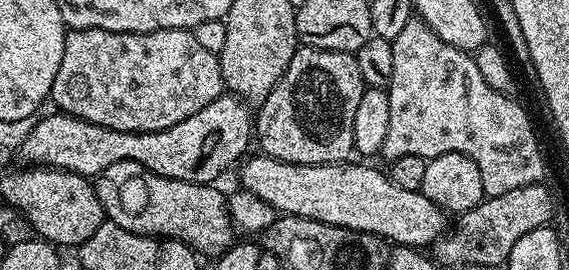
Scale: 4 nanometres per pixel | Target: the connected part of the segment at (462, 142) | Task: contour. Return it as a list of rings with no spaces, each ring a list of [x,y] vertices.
[[[419,17],[412,18],[406,29],[391,40],[391,44],[394,49],[394,73],[386,88],[390,97],[390,129],[380,150],[385,160],[425,153],[428,159],[442,153],[462,153],[478,165],[484,178],[485,196],[510,193],[510,189],[539,183],[545,178],[544,155],[540,152],[540,143],[536,140],[536,131],[532,128],[527,109],[518,100],[508,99],[512,97],[505,92],[490,89],[482,73],[478,73],[478,65],[469,52],[459,51],[439,39]]]

